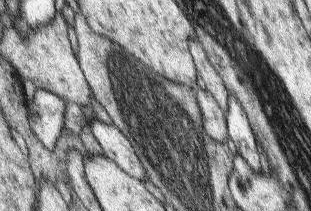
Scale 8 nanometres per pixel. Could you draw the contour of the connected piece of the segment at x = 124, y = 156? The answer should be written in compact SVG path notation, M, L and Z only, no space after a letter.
M94 119L91 122L91 128L105 155L114 159L133 178L140 181L148 180L147 170L135 152L133 144L116 125L111 126L111 124L105 124L105 122Z

